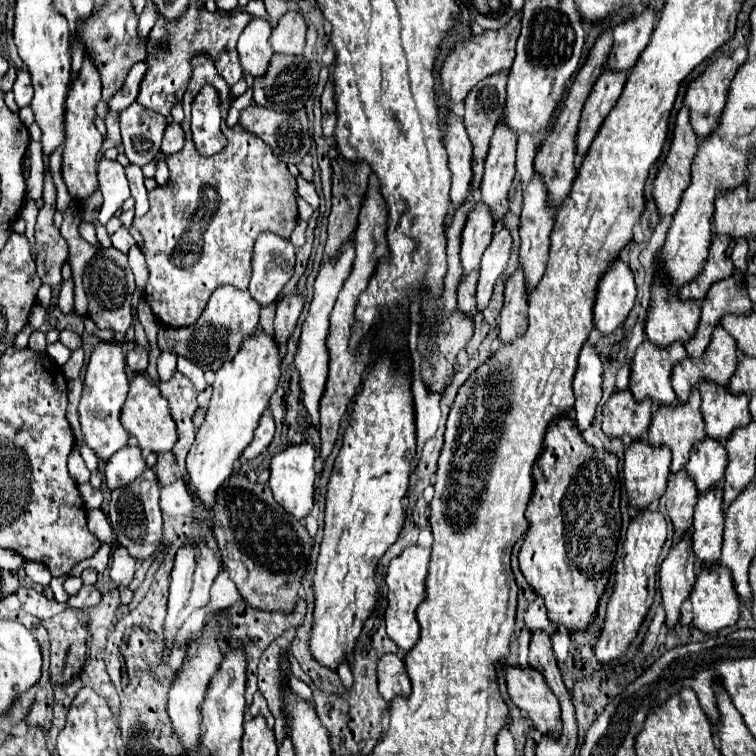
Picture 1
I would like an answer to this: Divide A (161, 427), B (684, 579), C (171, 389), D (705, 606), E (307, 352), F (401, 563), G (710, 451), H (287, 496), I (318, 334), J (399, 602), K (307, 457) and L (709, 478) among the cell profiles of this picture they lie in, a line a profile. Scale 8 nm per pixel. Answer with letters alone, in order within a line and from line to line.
A
B
C
D
E I
F J
G L
H K

